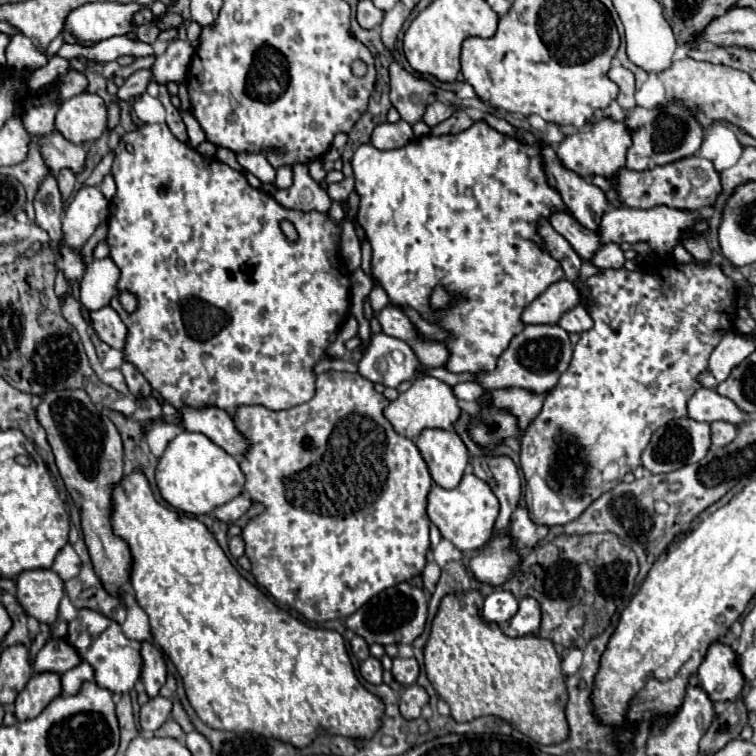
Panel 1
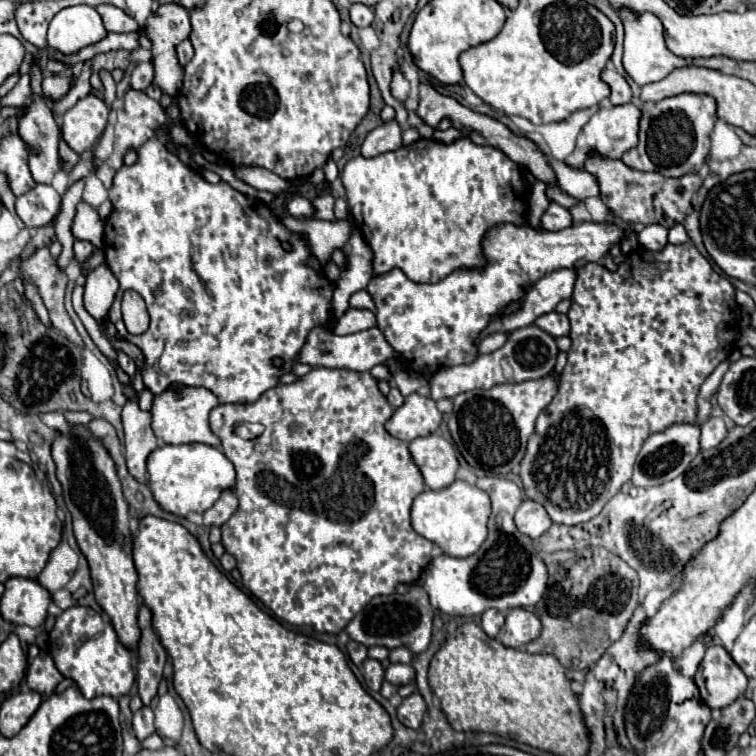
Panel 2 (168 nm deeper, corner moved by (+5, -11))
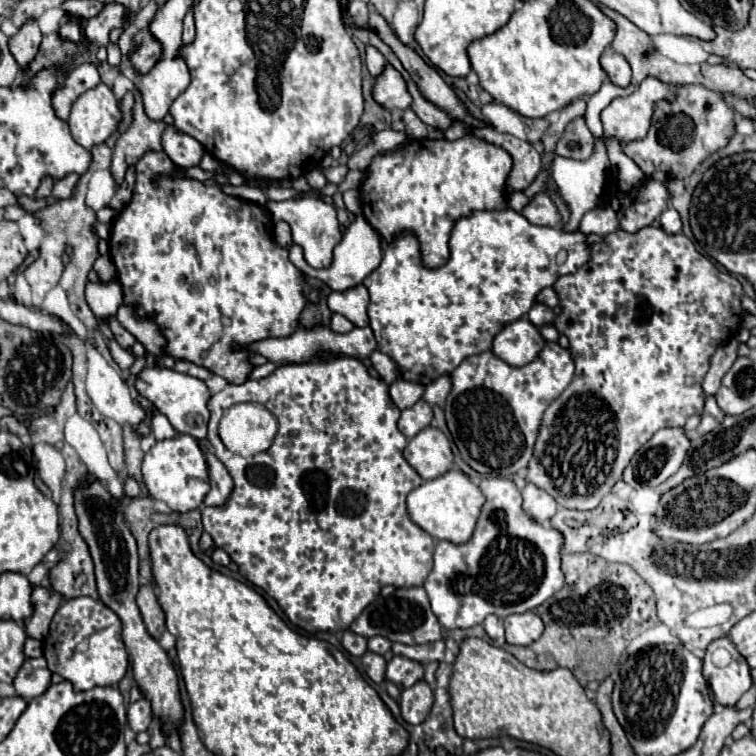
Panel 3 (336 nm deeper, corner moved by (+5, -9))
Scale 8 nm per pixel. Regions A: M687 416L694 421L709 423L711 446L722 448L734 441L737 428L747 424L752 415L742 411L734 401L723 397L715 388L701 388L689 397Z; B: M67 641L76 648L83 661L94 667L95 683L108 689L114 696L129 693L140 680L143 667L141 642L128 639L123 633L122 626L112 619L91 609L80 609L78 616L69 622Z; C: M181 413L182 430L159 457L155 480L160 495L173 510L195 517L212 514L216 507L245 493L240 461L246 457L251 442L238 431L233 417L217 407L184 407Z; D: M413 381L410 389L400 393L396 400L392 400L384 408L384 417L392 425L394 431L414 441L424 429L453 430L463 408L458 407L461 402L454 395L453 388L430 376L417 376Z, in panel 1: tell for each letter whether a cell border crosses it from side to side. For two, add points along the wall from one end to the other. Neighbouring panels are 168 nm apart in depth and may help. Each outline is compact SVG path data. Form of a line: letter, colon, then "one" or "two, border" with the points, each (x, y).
A: two, border (710, 424), (714, 420), (725, 420), (737, 427)
B: one
C: two, border (182, 429), (205, 434), (229, 454), (240, 460)
D: one

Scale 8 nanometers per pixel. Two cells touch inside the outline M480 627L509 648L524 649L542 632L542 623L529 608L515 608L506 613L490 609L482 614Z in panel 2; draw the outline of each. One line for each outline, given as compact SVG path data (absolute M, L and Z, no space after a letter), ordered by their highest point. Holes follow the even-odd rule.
M515 608L506 612L505 625L496 640L509 648L524 649L542 632L542 623L529 608Z
M490 609L482 614L480 627L485 631L485 634L491 638L496 638L499 635L499 631L502 631L503 625L505 625L506 613Z

